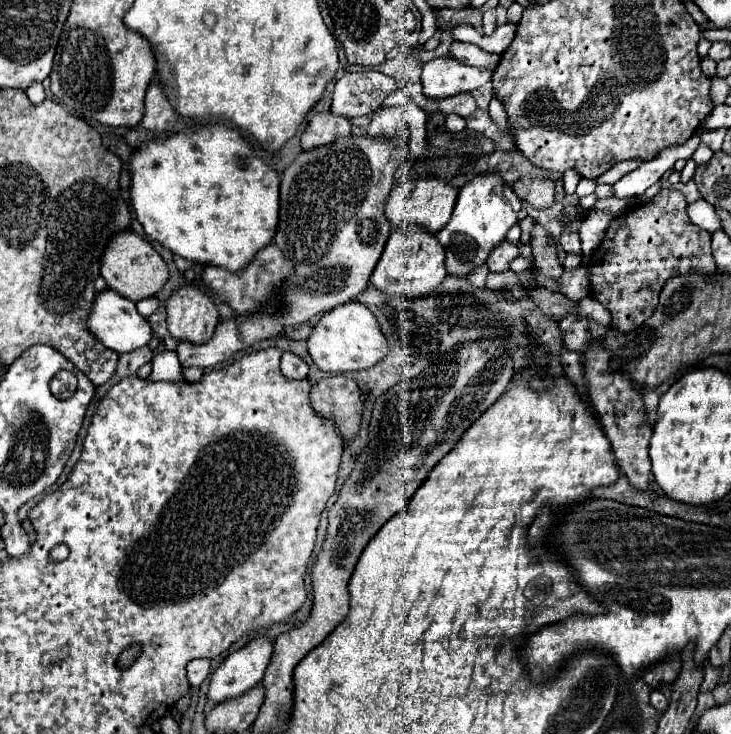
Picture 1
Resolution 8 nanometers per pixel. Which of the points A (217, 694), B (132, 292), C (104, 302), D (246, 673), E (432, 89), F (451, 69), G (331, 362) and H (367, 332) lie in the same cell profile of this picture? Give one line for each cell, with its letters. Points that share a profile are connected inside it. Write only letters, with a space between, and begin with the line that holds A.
A D
B
C
E F
G H

